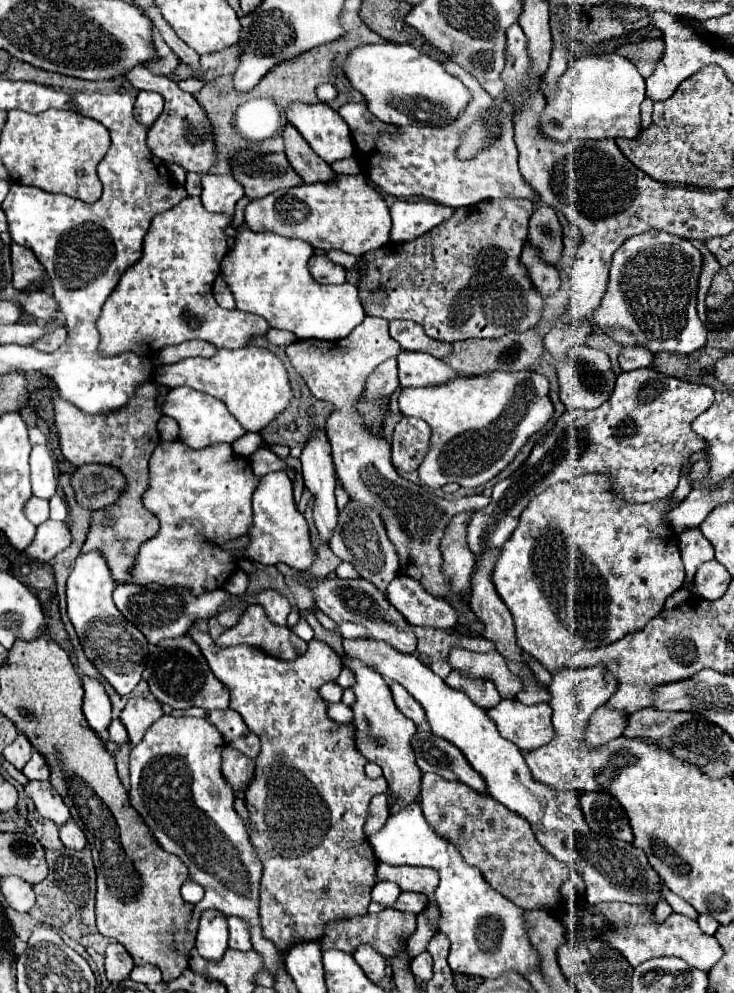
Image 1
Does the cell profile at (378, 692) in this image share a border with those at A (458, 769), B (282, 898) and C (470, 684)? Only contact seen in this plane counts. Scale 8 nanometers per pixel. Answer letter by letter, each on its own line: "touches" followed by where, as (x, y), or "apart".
A: touches (414, 753)
B: touches (355, 745)
C: apart

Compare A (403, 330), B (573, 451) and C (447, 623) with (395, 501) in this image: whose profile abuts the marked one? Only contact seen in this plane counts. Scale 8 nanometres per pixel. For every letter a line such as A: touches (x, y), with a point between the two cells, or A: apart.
A: touches (392, 336)
B: touches (482, 507)
C: touches (423, 587)

